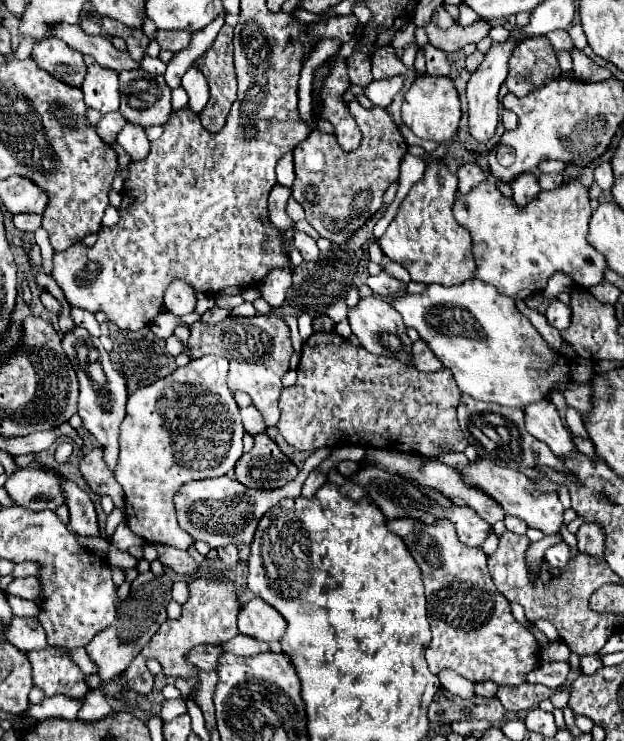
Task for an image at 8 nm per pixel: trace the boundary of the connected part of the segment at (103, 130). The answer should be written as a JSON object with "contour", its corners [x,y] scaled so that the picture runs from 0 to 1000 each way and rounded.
{"contour":[[[184,150],[181,155],[168,155],[168,158],[162,158],[162,163],[155,166],[155,179],[159,179],[159,185],[168,190],[168,193],[184,193],[184,185],[188,185],[188,179],[194,177],[194,171],[200,169],[200,163],[194,161],[194,152],[191,150]]]}

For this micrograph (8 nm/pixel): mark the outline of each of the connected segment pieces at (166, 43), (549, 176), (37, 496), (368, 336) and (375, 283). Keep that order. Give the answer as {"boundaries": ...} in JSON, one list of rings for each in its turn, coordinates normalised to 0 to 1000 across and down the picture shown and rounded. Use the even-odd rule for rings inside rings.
{"boundaries":[[[[252,42],[252,58],[258,66],[271,66],[277,72],[293,69],[306,58],[303,42]]],[[[870,233],[864,239],[864,252],[867,255],[886,255],[886,252],[896,252],[899,247],[902,247],[899,233]]],[[[27,633],[11,649],[8,663],[21,682],[50,690],[91,687],[101,682],[91,636],[72,633]]],[[[582,401],[569,414],[559,414],[556,433],[563,439],[566,452],[579,460],[579,468],[588,471],[598,479],[617,479],[617,482],[633,482],[646,490],[655,490],[655,468],[659,457],[649,449],[649,439],[643,436],[643,425],[630,420],[623,406],[607,404],[607,401]]],[[[611,366],[611,368],[607,368],[607,371],[601,371],[601,374],[591,374],[588,385],[595,387],[595,393],[598,393],[598,395],[620,398],[620,401],[627,401],[627,404],[643,401],[646,395],[652,395],[649,382],[643,382],[643,379],[630,377],[630,374],[623,374],[617,366]]]]}

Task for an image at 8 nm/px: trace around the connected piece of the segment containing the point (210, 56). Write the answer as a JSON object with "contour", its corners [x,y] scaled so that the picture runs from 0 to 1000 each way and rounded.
{"contour":[[[357,34],[348,53],[341,55],[341,61],[329,69],[329,74],[322,74],[313,88],[322,93],[322,99],[329,101],[335,120],[338,120],[338,139],[329,142],[329,150],[319,155],[322,166],[332,171],[332,177],[351,177],[361,169],[361,161],[367,155],[367,147],[373,142],[373,136],[380,134],[380,101],[373,93],[373,36]]]}

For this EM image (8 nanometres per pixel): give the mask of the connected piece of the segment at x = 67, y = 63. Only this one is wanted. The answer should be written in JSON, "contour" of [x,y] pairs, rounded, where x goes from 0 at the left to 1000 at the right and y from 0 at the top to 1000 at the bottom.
{"contour":[[[79,50],[59,58],[53,63],[53,80],[88,107],[114,117],[130,117],[136,109],[139,90],[133,85],[133,74],[91,50]]]}

